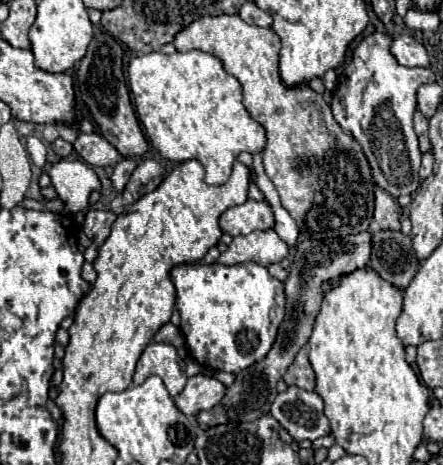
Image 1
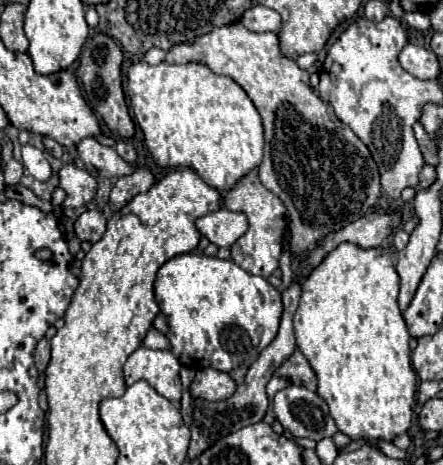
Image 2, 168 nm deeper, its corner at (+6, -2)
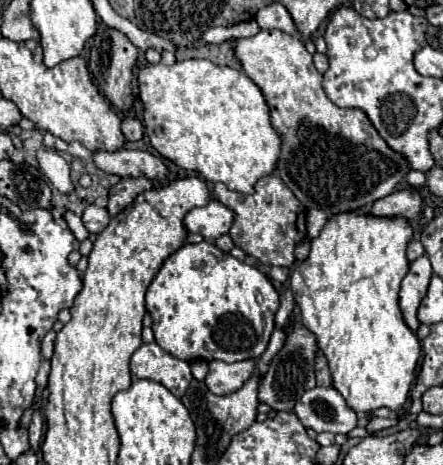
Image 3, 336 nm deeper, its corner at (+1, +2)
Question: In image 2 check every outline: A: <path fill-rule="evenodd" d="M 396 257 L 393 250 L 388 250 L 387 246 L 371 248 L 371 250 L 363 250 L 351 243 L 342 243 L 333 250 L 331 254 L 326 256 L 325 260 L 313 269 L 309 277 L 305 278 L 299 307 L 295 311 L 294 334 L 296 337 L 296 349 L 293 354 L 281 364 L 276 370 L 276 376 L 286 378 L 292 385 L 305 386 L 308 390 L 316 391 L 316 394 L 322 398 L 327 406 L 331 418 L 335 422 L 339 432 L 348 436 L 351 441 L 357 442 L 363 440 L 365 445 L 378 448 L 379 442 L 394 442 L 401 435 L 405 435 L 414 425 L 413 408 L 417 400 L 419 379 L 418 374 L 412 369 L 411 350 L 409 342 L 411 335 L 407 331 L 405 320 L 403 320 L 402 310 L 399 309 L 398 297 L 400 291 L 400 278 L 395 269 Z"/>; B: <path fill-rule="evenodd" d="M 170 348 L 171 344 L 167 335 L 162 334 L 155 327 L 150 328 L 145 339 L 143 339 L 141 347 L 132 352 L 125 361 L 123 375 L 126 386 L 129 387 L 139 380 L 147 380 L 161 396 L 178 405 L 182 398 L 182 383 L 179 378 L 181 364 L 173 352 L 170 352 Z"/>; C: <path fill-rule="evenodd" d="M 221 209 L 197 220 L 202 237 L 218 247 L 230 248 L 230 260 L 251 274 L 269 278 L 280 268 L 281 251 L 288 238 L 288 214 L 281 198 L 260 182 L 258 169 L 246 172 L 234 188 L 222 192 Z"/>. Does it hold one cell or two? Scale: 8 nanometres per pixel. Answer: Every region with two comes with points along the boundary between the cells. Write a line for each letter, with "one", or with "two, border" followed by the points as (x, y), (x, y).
A: two, border (296, 349), (314, 371), (316, 390)
B: two, border (142, 345), (156, 349), (169, 350)
C: two, border (222, 207), (224, 206), (233, 211), (241, 211), (248, 221), (246, 230), (230, 247)

